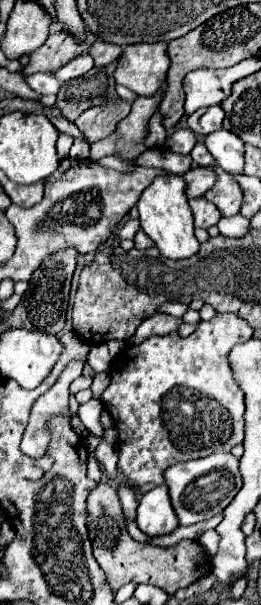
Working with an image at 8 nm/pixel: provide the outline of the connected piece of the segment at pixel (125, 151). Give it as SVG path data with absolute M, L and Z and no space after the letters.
M164 90L154 96L138 96L132 112L118 124L116 132L90 144L90 160L98 162L104 156L118 156L120 160L134 160L146 150L144 138L148 136L148 120L158 110Z

